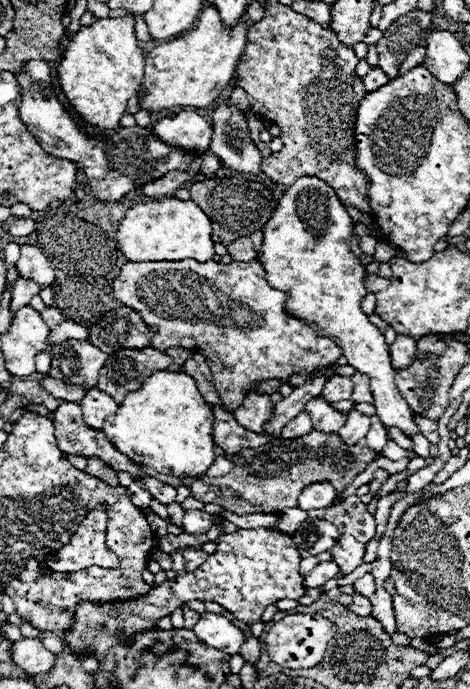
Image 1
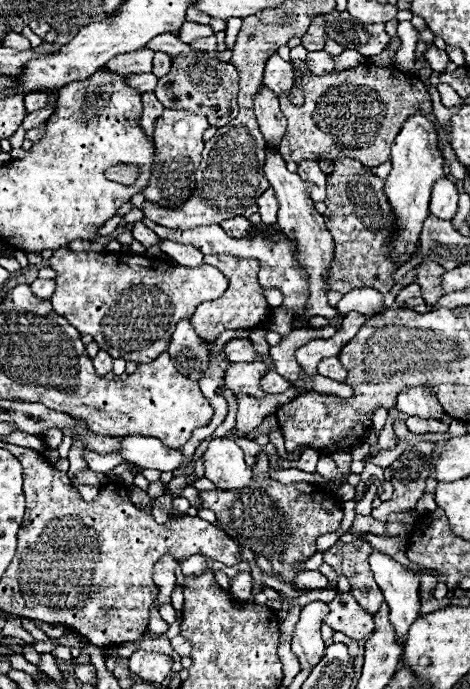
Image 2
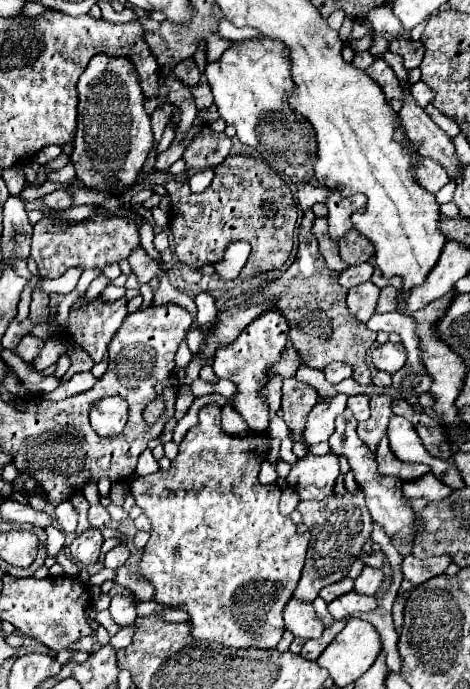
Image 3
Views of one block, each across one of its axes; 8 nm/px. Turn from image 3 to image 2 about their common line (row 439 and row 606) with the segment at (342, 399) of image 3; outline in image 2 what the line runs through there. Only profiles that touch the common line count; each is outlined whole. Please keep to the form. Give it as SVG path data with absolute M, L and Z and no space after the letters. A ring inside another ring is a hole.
M314 600L302 608L300 620L292 636L292 650L300 660L302 668L314 666L324 656L324 640L320 636L320 626L328 614L328 604Z

